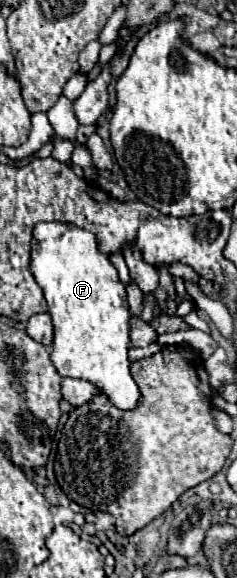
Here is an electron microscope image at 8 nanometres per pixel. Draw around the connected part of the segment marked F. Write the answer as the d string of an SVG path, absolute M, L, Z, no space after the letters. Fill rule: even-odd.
M40 222L34 228L32 238L32 274L44 290L48 302L48 312L54 322L54 340L50 360L56 366L60 376L70 376L78 380L92 382L108 400L120 410L134 410L140 400L140 390L130 374L130 310L126 302L126 288L118 280L116 268L110 260L100 254L96 236L88 230L76 228L74 224L64 222Z

